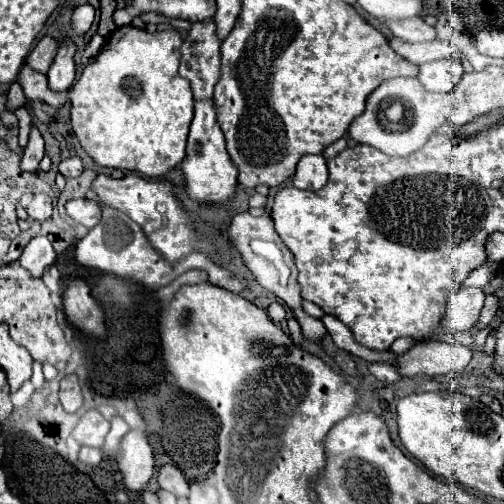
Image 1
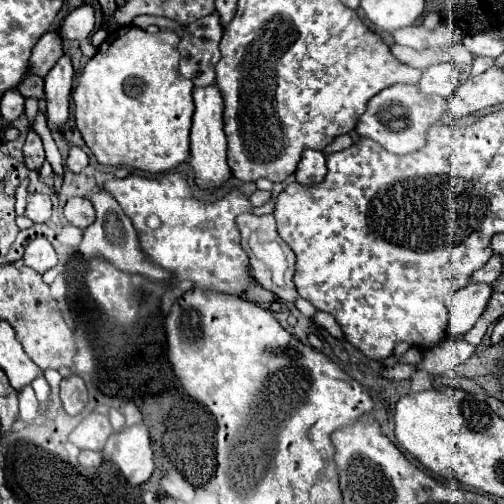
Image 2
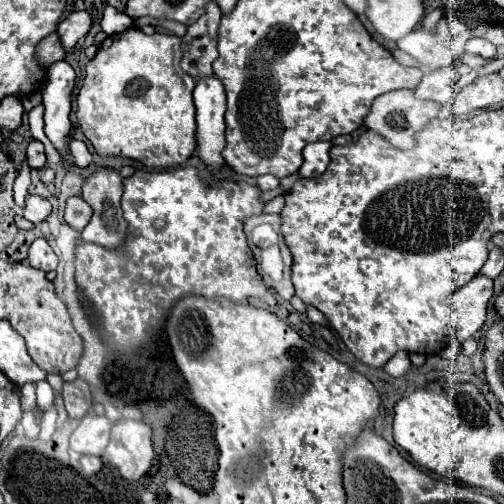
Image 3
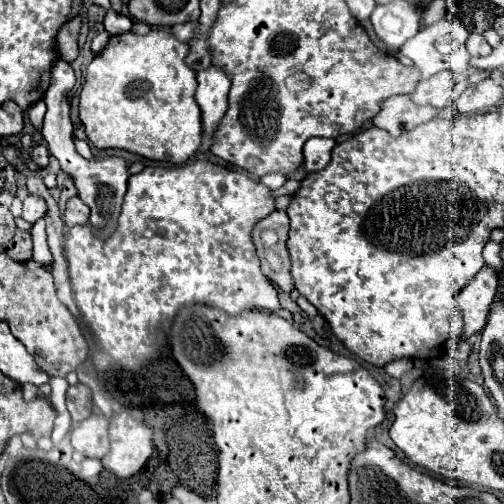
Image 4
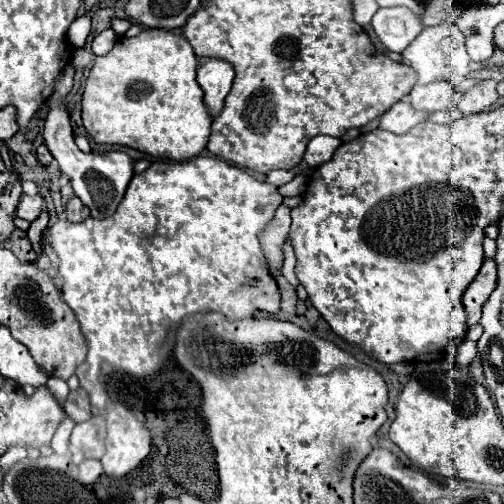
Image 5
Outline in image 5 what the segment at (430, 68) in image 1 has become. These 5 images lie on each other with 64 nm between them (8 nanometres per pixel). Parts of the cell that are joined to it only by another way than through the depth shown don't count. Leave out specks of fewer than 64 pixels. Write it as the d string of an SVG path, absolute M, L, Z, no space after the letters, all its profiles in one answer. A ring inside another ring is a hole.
M436 80L430 84L420 84L420 86L412 88L410 102L416 110L426 110L426 112L444 110L450 104L452 90L454 90L454 86L448 80Z

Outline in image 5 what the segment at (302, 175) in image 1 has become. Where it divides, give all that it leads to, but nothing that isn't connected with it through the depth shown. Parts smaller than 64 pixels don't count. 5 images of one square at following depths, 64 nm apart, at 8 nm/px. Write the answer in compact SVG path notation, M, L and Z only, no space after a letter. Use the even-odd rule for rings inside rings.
M314 136L308 146L306 146L306 154L304 160L310 168L318 168L324 162L328 162L332 158L332 152L336 152L336 148L342 144L340 138L332 138L332 136Z

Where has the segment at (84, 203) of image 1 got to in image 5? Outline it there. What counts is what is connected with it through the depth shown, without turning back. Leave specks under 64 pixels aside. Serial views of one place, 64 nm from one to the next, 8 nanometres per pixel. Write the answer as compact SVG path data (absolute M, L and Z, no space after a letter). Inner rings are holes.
M70 198L68 200L68 204L66 204L66 218L70 220L70 222L82 222L82 220L86 220L90 216L90 210L88 210L88 206L84 206L82 204L82 200L80 198Z

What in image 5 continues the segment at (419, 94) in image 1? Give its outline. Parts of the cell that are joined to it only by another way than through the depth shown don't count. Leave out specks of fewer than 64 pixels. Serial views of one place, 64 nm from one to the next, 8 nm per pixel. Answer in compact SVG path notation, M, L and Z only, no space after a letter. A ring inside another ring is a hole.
M398 100L388 108L388 112L380 116L380 128L394 132L394 134L404 134L410 128L414 128L416 124L424 122L426 118L428 118L428 112L414 110L410 102Z

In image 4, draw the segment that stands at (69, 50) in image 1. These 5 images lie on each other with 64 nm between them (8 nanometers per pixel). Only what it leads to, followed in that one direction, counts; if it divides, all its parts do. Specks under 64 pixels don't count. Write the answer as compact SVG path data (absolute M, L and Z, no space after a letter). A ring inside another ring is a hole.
M58 60L58 64L52 64L52 82L48 92L44 94L46 102L46 116L44 116L44 126L42 126L42 136L48 144L50 154L54 154L66 174L70 174L76 182L78 196L82 198L84 204L90 206L90 226L98 230L98 238L106 240L108 234L112 236L116 224L118 224L118 214L122 206L122 196L126 192L126 180L128 180L128 166L122 158L104 158L104 160L84 160L76 148L74 148L74 134L72 134L72 122L70 122L70 102L68 102L68 92L74 88L74 70L68 62Z

